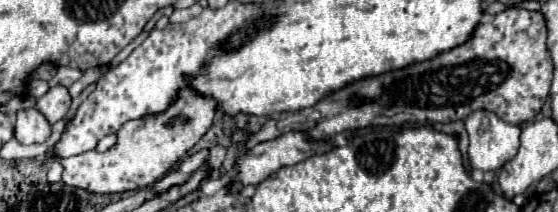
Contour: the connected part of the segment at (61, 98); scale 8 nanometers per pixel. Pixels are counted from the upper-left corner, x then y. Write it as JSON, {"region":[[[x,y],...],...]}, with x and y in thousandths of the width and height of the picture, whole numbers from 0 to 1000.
{"region":[[[97,406],[75,462],[65,472],[65,509],[82,547],[90,585],[100,585],[118,547],[125,509],[125,443],[115,406]]]}

